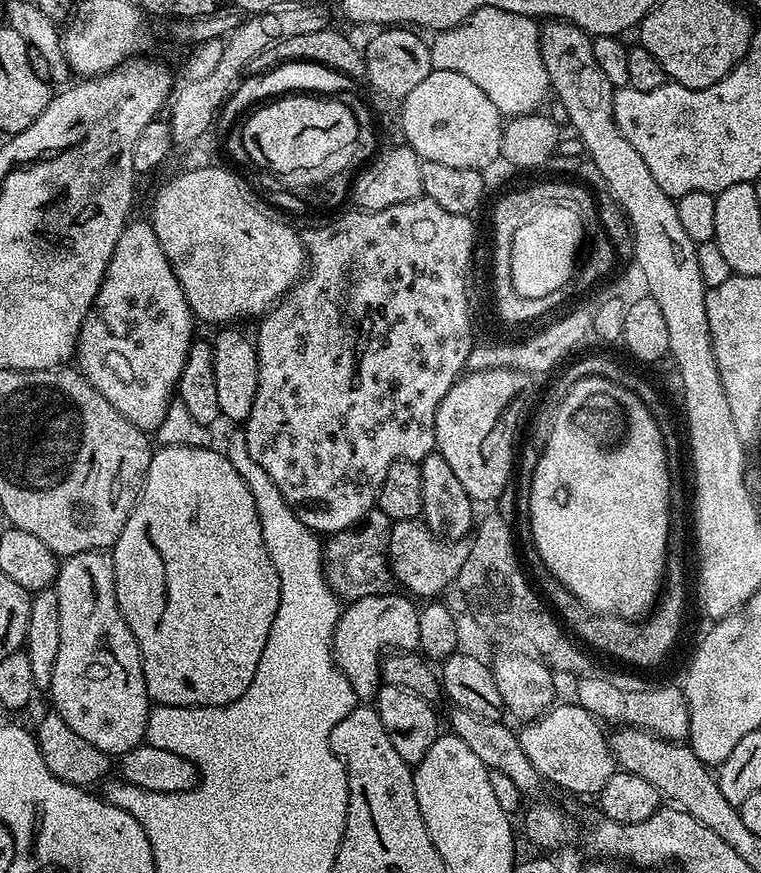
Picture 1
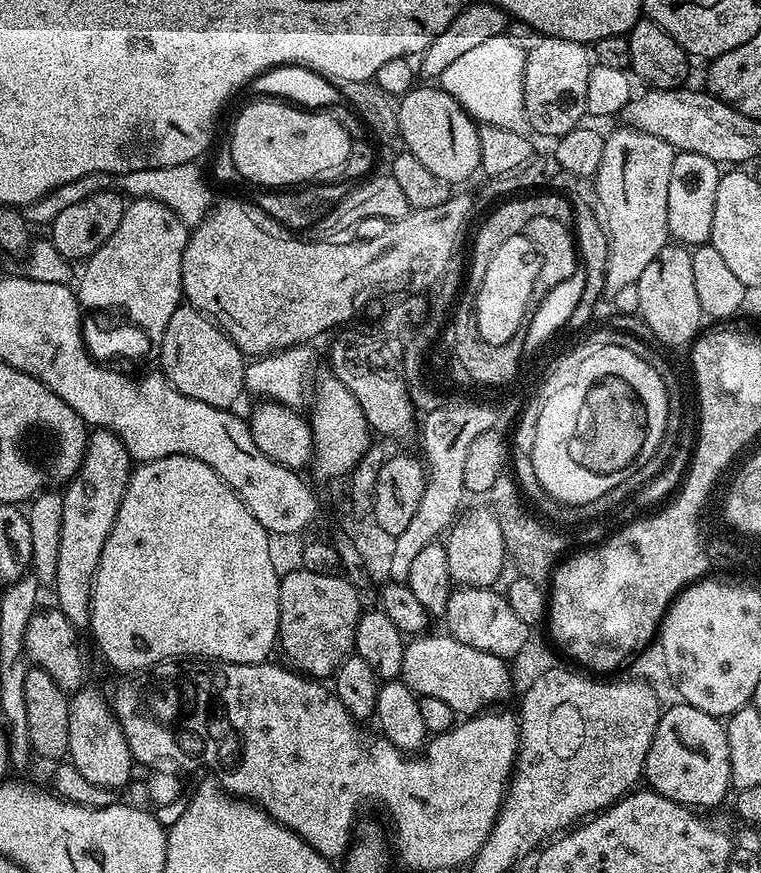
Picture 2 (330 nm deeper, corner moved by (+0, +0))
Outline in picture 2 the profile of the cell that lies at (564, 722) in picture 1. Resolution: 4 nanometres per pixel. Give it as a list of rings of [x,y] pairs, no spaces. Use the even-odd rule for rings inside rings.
[[[450,634],[430,635],[417,635],[404,646],[400,676],[413,692],[421,697],[429,696],[456,712],[464,712],[462,714],[483,713],[486,708],[484,704],[507,698],[512,680],[508,677],[507,666],[504,665],[507,663],[501,657],[474,650],[474,646],[458,642]]]

